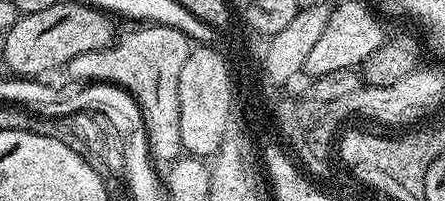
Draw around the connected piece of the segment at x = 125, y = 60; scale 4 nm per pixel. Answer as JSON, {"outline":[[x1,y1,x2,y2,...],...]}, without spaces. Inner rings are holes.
{"outline":[[147,24,138,27,135,33,126,33,117,38,114,44,100,51,88,51,84,55,76,55,64,66,64,73,75,77,78,83,109,83,126,89,136,99,140,107,140,115,144,119,144,127,150,144,150,156,155,162,173,163,183,156,182,140,180,139,180,70,184,68,192,48,192,41,176,27,161,24]]}

